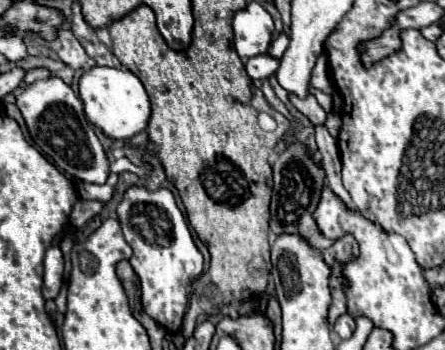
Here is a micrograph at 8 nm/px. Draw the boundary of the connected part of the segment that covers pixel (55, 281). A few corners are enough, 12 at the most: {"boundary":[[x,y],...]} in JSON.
{"boundary":[[45,254],[43,296],[55,300],[63,284],[63,254]]}

